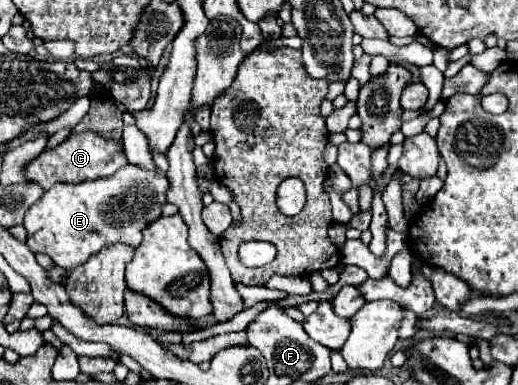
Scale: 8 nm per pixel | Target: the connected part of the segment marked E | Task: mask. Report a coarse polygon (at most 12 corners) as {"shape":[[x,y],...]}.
{"shape":[[126,164],[58,182],[26,212],[26,246],[66,270],[140,244],[168,180]]}

